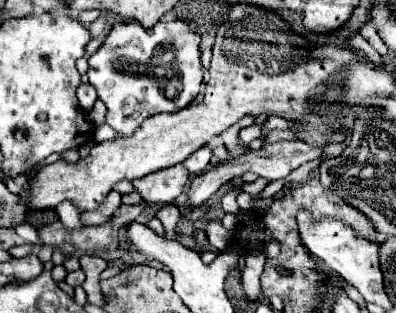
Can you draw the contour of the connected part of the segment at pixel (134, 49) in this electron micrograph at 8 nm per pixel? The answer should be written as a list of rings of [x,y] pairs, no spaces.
[[[121,19],[105,35],[103,45],[91,55],[91,69],[87,71],[89,83],[97,89],[99,99],[107,105],[107,125],[111,125],[121,137],[131,137],[143,119],[157,113],[177,113],[185,109],[201,91],[203,67],[199,51],[201,35],[191,31],[183,19],[159,21],[151,29],[145,29],[139,21]]]

